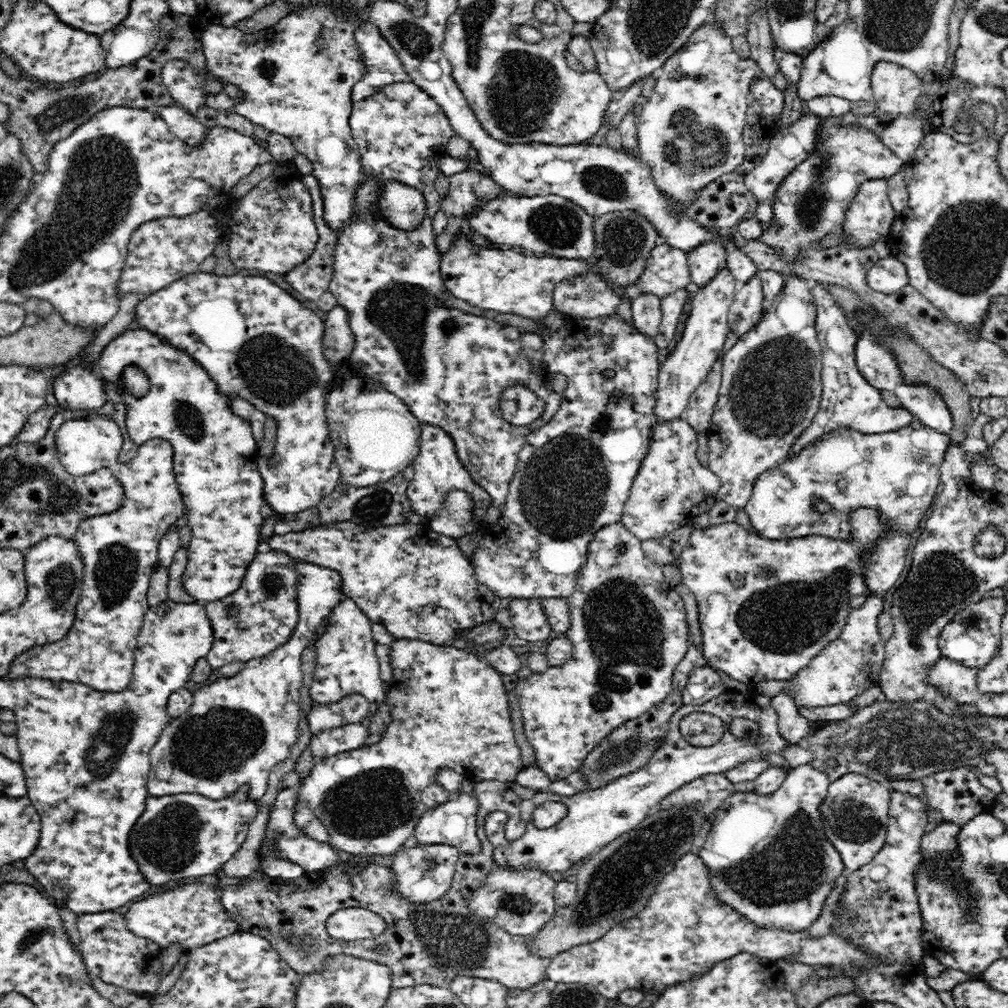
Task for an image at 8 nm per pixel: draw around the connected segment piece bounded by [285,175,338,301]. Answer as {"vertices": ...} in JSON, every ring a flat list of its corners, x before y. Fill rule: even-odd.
{"vertices":[[301,175,300,185,305,186,310,193,312,199,312,210,314,215,314,222,316,223,316,229,318,229,318,244,312,251,312,254,302,264,297,264,294,270,286,273,285,280,298,292,302,294,306,300,317,301,326,290,329,290,329,284,333,277,334,267,333,258,335,255,335,247,337,244,338,234,332,231,325,223,323,217,323,198,320,192,316,178,314,175]]}

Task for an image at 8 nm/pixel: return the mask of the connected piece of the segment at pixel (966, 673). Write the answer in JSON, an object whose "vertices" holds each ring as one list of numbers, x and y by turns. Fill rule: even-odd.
{"vertices":[[942,656,930,666,930,672,926,674,926,683,938,687,938,691,946,691,949,701,954,705,976,707,983,695,977,687,976,672,955,660]]}

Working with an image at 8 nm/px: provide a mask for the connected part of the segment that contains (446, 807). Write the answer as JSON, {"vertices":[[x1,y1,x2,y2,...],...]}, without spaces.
{"vertices":[[464,778,458,794,436,808,427,809,420,817,413,832,417,844,450,844,454,845,460,854,482,852,481,842,477,835,477,798,473,791,473,786,476,783,477,780]]}

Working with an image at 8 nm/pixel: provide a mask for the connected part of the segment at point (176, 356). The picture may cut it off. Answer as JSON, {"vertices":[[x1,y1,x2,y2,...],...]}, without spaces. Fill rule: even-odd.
{"vertices":[[145,328,128,329,122,332,121,335,116,336,113,341,110,341,104,350,100,353,99,359,97,360,97,366,99,366,99,375,106,381,112,381,116,384,118,392,123,398,123,402,127,408,127,415,125,418,127,433,129,439,138,446,142,446,146,440,150,438,163,438,164,440,170,441,173,445,173,471,177,477,178,488,182,495,182,502,184,503,183,514,188,517,188,525,191,528,192,539,188,542,188,562,184,569,184,575,181,577,184,583,184,589,190,597,194,597,196,602,208,603,232,596,234,592,238,591,242,580,244,580,246,569,249,564,253,562,254,556,262,550,261,548,261,536,260,528,262,523,271,516,276,517,277,513,273,508,269,507,268,501,265,500,265,484,262,475,258,472,256,461,260,457,257,453,257,440,253,437,252,427,248,420,244,420,239,416,236,416,230,410,230,399,234,399,234,396,226,396,225,393,217,388,217,384,213,381,213,378,206,373,206,370,202,368,201,364,198,364,192,356,189,356,188,352,184,352,181,348,174,348,172,344,162,340,157,333,150,332],[134,366,140,367,141,370,146,374,148,380,150,380,150,390,148,390,146,396,138,397,133,396,133,393,125,392,125,370,126,368]]}

